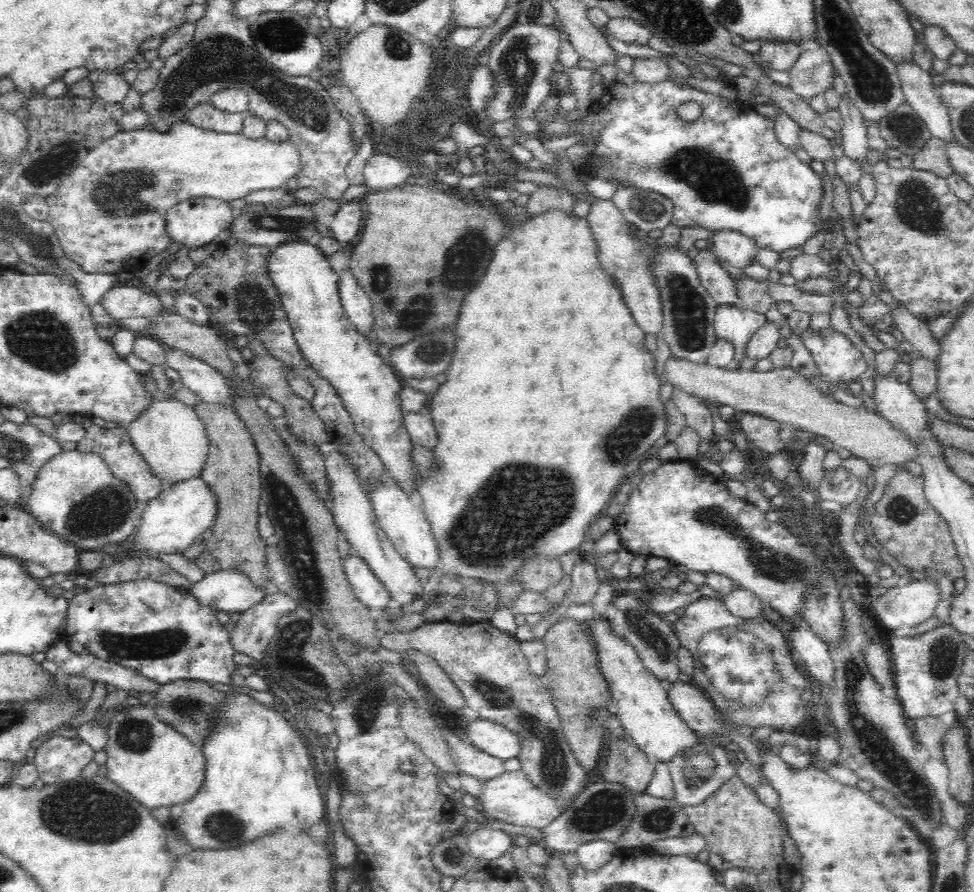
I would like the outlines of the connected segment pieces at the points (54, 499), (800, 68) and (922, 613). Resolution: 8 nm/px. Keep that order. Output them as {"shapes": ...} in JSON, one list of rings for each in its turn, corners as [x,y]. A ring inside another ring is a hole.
{"shapes":[[[[74,448],[54,456],[34,481],[25,509],[36,519],[39,526],[52,535],[74,545],[81,551],[110,550],[122,545],[136,531],[141,517],[141,507],[126,483],[114,478],[112,471],[98,454],[84,454]]],[[[824,48],[801,52],[789,72],[788,86],[804,100],[823,95],[833,88],[836,70]]],[[[914,579],[912,582],[902,581],[899,585],[890,587],[884,595],[872,603],[872,607],[876,618],[888,630],[896,630],[902,626],[914,628],[924,620],[928,620],[933,616],[938,600],[940,600],[940,590],[934,581]]]]}

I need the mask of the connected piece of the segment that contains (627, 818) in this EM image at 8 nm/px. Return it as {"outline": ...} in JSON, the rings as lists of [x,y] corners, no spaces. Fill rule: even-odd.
{"outline":[[[608,781],[592,783],[552,824],[542,829],[544,838],[541,844],[545,845],[549,853],[562,854],[562,856],[576,853],[578,848],[587,842],[604,841],[616,845],[634,818],[637,809],[635,796],[636,793],[620,783]]]}

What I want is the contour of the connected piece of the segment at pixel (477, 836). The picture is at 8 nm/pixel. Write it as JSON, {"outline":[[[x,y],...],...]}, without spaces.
{"outline":[[[482,825],[471,833],[467,833],[469,853],[489,863],[496,858],[508,855],[510,848],[515,846],[512,841],[512,836],[505,831]]]}

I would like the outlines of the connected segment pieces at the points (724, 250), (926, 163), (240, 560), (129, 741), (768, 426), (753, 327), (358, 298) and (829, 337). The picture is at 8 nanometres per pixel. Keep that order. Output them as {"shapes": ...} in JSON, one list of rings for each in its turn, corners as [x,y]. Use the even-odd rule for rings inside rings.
{"shapes":[[[[718,231],[712,237],[712,251],[732,268],[744,269],[754,262],[759,248],[751,238],[734,231]]],[[[932,137],[925,147],[913,156],[913,165],[916,170],[928,170],[940,178],[947,178],[953,173],[946,154],[946,143],[939,138]]],[[[200,402],[195,413],[204,426],[209,440],[209,452],[201,479],[208,484],[216,499],[216,516],[210,528],[212,536],[204,540],[205,548],[220,564],[220,571],[242,571],[248,580],[265,596],[274,594],[276,584],[271,582],[266,562],[266,543],[260,537],[257,507],[261,500],[260,454],[245,423],[232,408],[220,404]]],[[[137,702],[112,715],[105,746],[106,777],[122,788],[144,808],[170,808],[190,802],[201,790],[205,779],[205,756],[189,738],[156,717],[153,707]]],[[[744,413],[739,422],[741,433],[746,435],[752,447],[768,455],[781,451],[779,442],[781,426],[778,422],[755,413]]],[[[717,304],[714,326],[717,338],[725,338],[735,346],[735,360],[744,358],[746,342],[768,322],[765,314],[735,304]]],[[[348,266],[339,275],[339,295],[348,321],[358,333],[366,336],[373,330],[373,306]]],[[[808,326],[797,336],[800,337],[802,344],[808,349],[808,353],[814,361],[814,372],[810,376],[806,376],[806,381],[825,398],[834,400],[834,390],[839,388],[840,382],[843,385],[856,382],[868,370],[868,362],[862,355],[862,351],[844,333],[836,331],[831,326],[820,330],[814,330]]]]}

